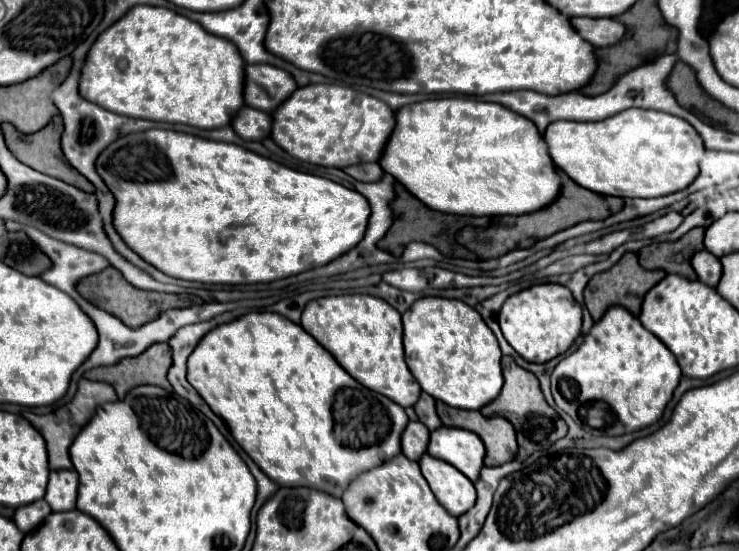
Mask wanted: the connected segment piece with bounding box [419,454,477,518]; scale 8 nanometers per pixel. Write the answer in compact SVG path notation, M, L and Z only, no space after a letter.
M425 454L419 460L419 466L421 466L421 472L423 472L425 480L429 482L435 498L449 514L459 518L463 512L473 508L473 504L477 500L475 486L457 468L453 468L449 462L433 458L429 454Z

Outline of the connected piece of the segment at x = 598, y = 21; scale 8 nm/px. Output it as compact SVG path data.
M571 18L571 24L597 48L613 46L625 36L625 26L615 18Z

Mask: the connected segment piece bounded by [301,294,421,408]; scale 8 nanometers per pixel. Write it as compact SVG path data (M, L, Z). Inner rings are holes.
M367 294L327 296L311 300L301 316L301 326L323 348L327 348L341 368L351 374L361 386L379 392L399 406L415 406L421 396L421 386L409 372L403 360L403 326L401 314L385 300Z

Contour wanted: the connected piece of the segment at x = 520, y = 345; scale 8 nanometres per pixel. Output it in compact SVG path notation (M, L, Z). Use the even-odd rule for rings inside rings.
M537 284L527 290L521 290L509 296L509 300L505 300L499 312L499 326L505 340L521 358L537 364L549 362L567 352L567 348L581 334L581 324L583 308L573 298L569 288L561 284Z

